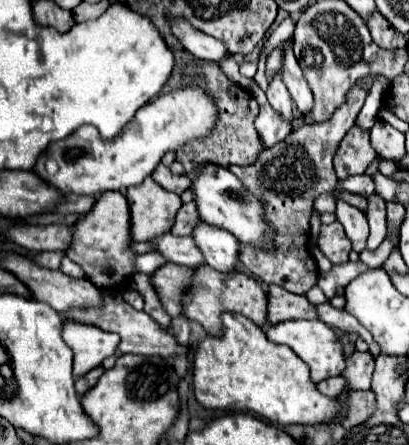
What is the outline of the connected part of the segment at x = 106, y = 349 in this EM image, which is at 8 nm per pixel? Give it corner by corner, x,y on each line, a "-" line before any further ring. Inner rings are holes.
65,322
63,340
67,340
71,350
75,352
75,362
73,362
75,378
101,366
101,362
107,356
115,354
117,344
119,344
117,334
103,332
101,328
87,326
87,324
75,324
75,322

